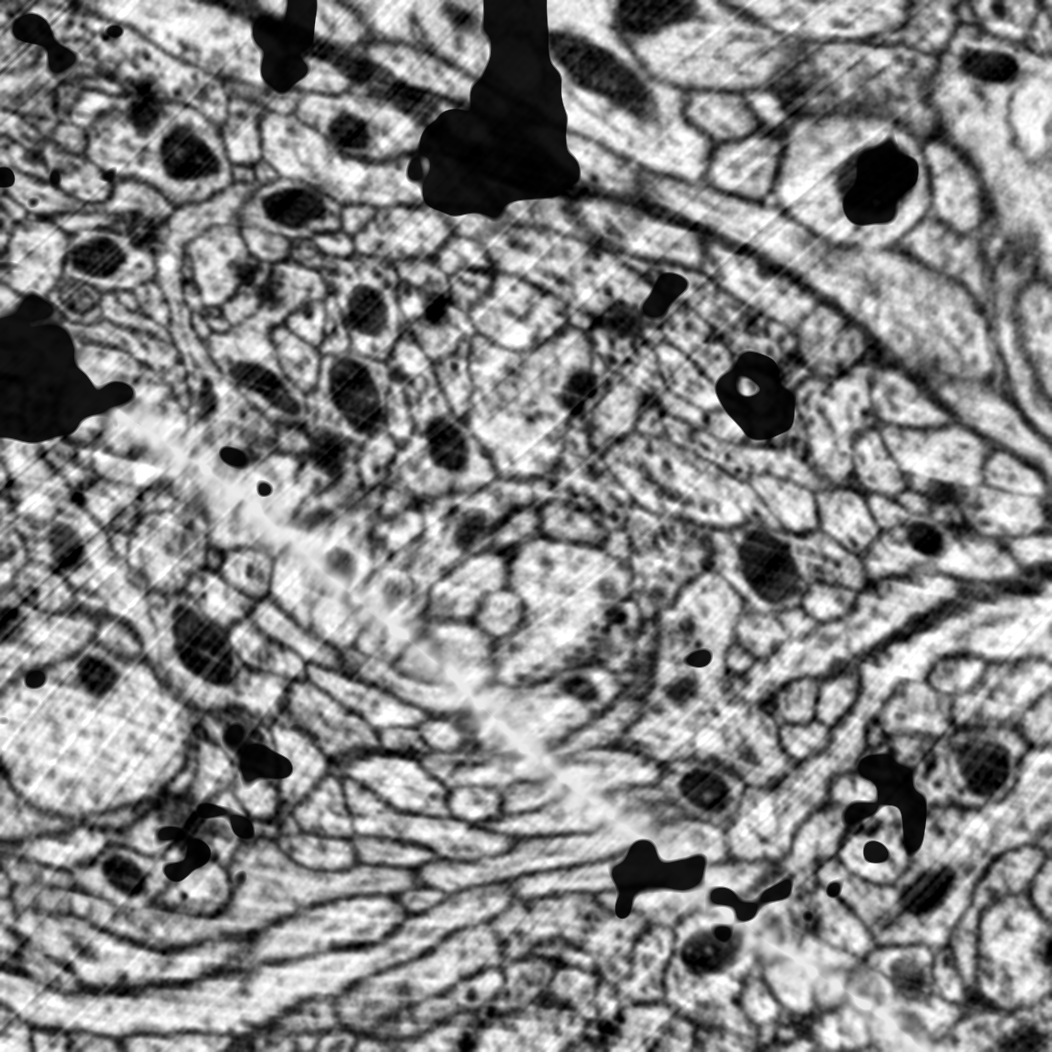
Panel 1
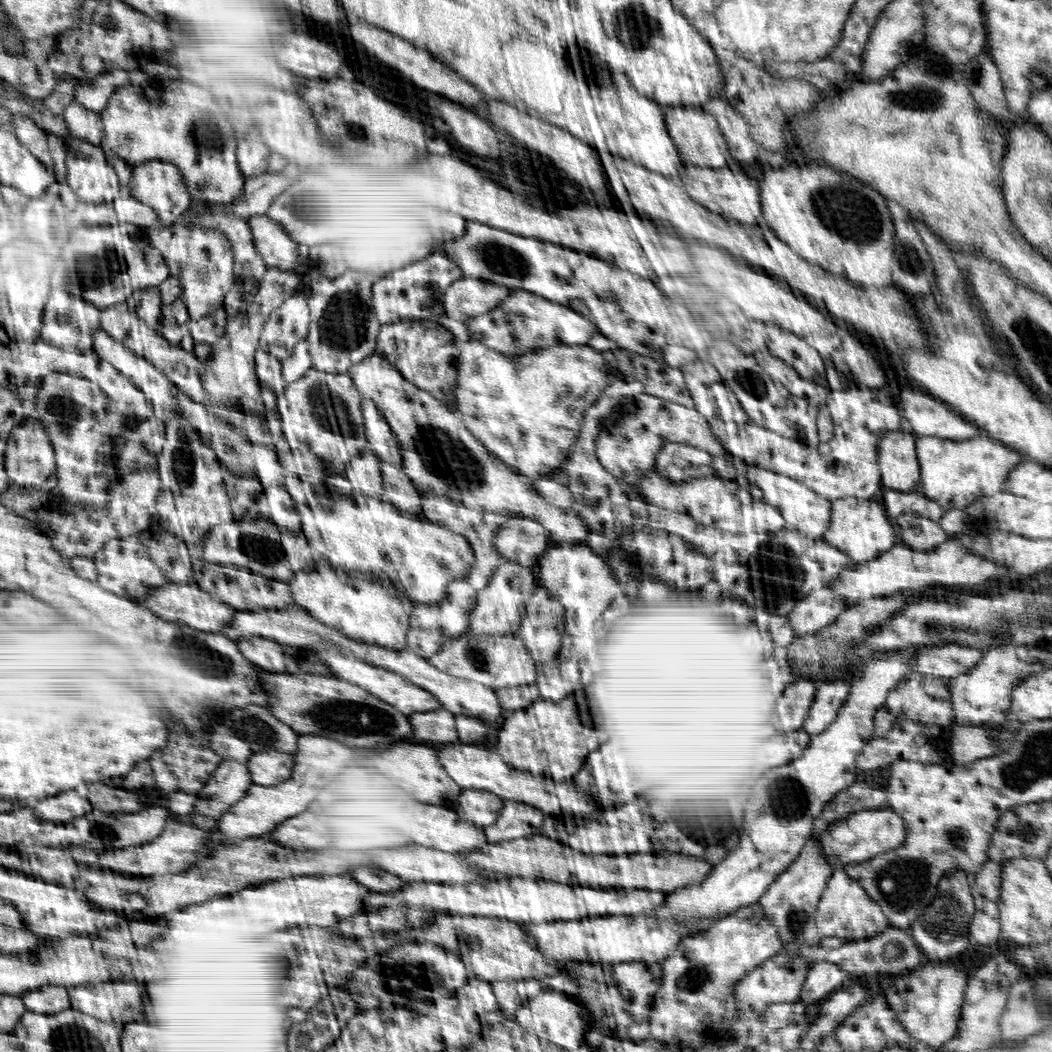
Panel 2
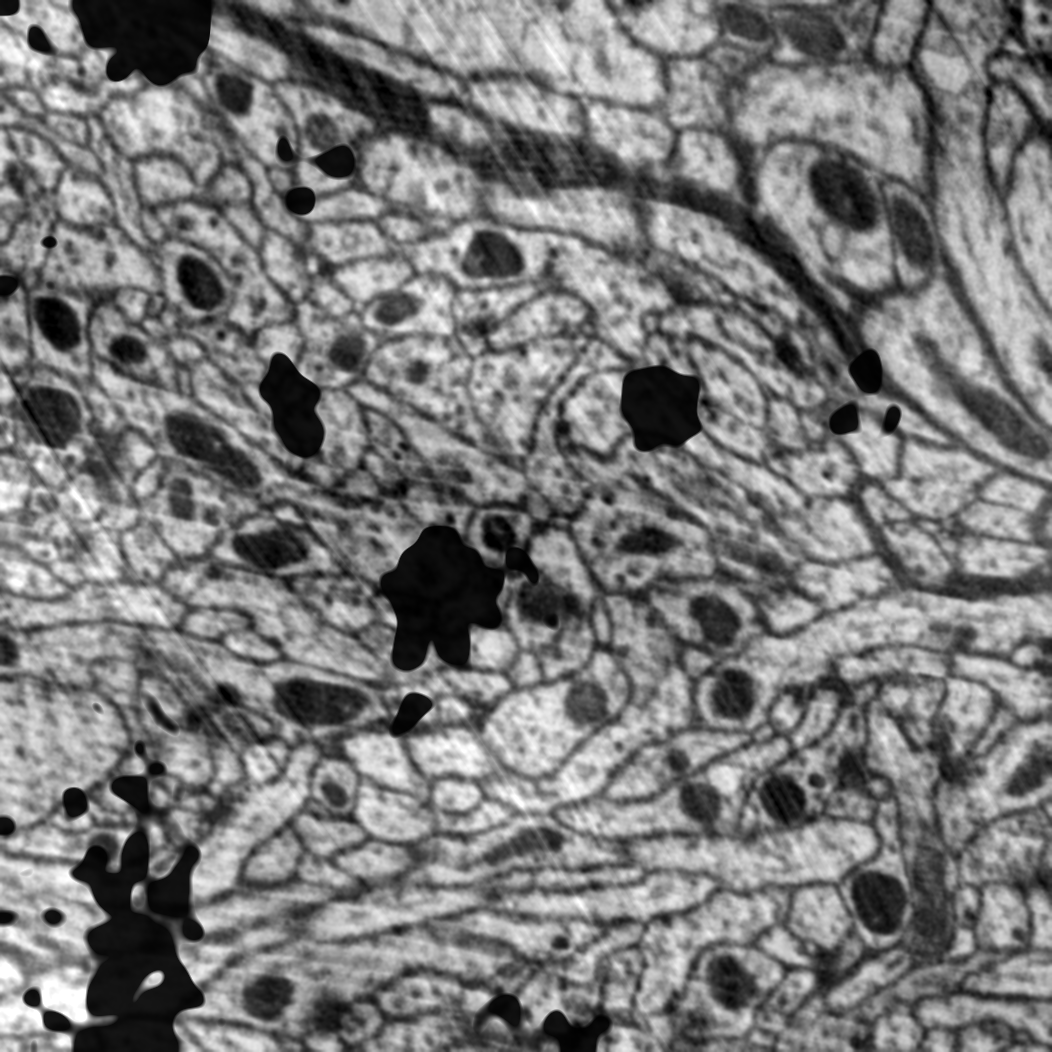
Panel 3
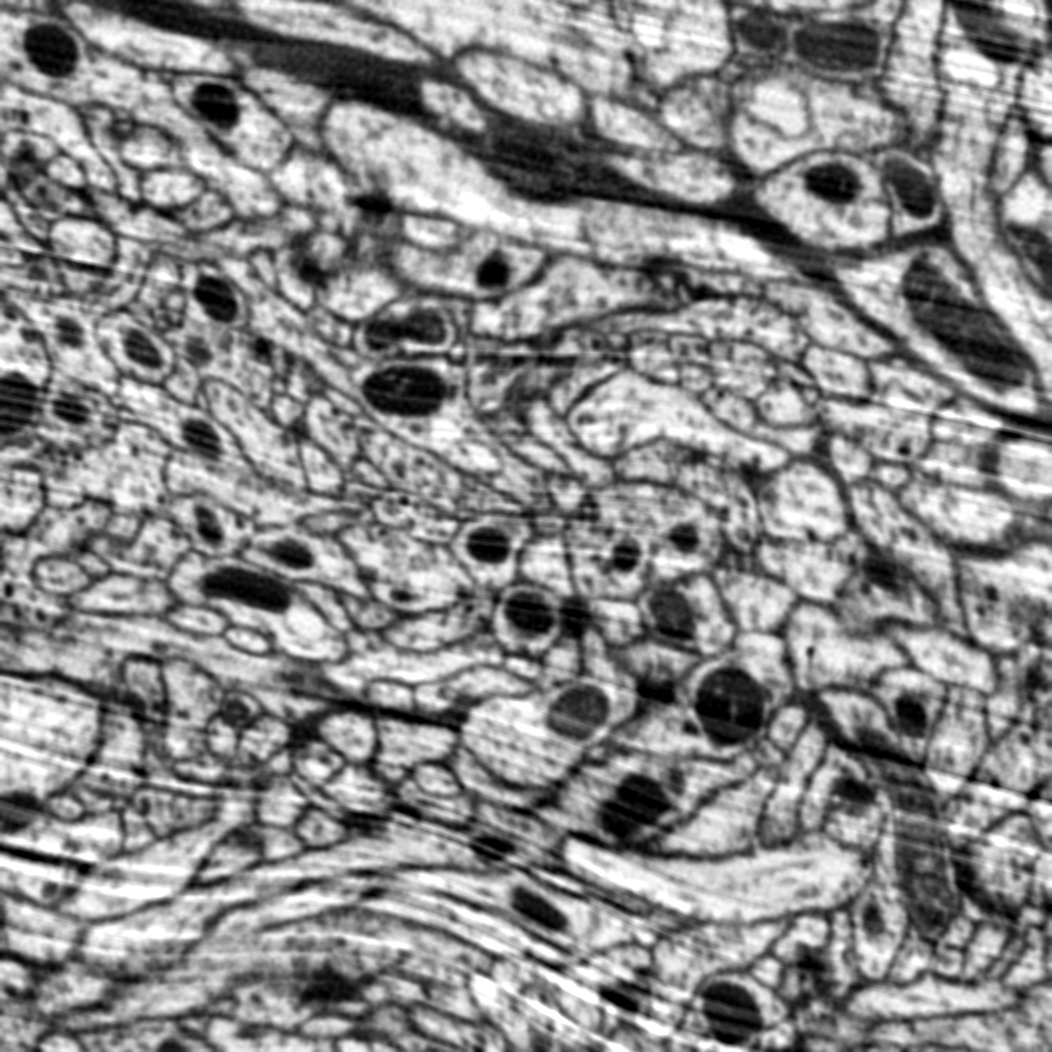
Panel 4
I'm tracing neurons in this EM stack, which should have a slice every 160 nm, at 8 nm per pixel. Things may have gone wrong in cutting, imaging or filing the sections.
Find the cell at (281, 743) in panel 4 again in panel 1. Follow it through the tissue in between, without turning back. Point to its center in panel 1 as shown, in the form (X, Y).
(258, 794)

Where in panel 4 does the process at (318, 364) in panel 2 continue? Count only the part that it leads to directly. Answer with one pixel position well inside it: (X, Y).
(302, 383)

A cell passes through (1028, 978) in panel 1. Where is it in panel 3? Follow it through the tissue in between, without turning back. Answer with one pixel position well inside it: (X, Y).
(1004, 923)

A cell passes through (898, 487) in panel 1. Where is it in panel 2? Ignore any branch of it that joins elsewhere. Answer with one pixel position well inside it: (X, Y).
(898, 461)

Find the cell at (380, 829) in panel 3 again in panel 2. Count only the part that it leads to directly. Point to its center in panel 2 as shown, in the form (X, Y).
(439, 828)

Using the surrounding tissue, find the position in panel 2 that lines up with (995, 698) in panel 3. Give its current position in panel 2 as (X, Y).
(994, 691)

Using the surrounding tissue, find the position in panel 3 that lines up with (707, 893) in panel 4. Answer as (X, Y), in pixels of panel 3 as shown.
(705, 862)

